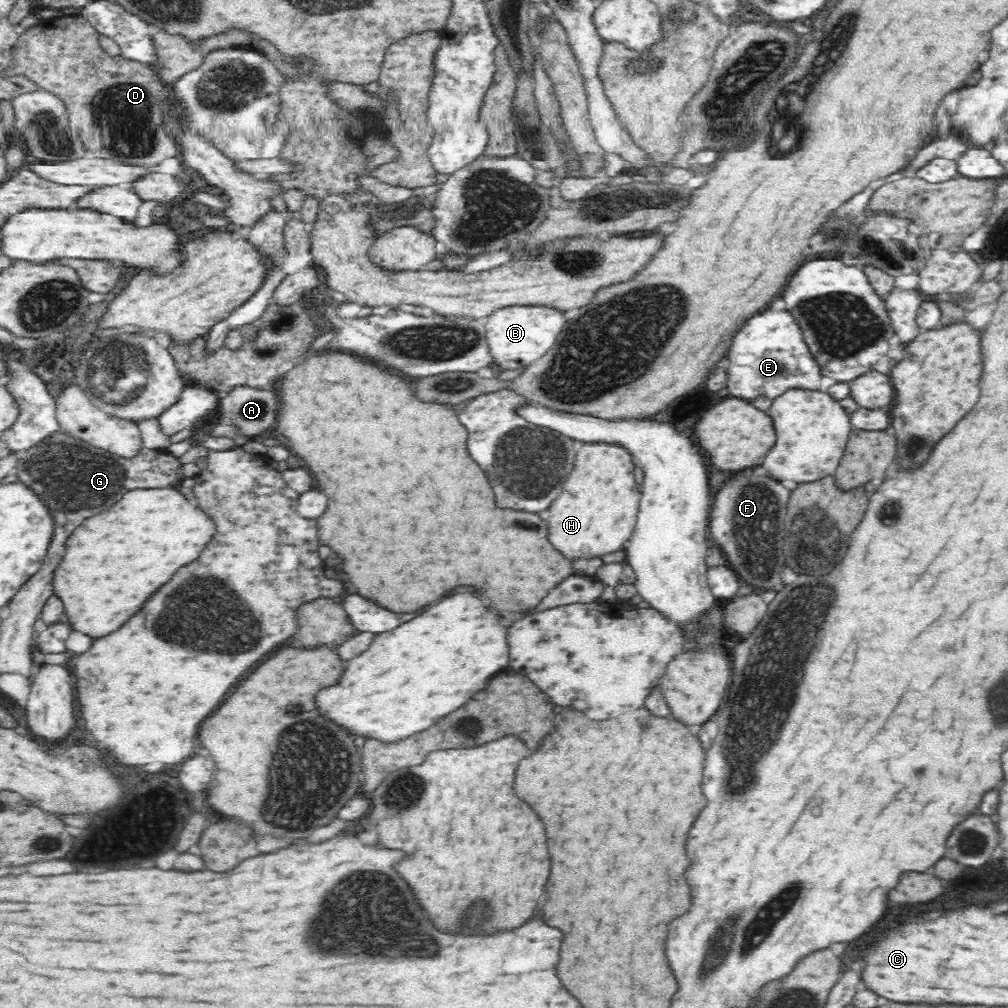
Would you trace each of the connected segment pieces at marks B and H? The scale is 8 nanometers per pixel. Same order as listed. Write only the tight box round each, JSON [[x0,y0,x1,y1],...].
[[484,305,567,369],[540,441,640,560]]

